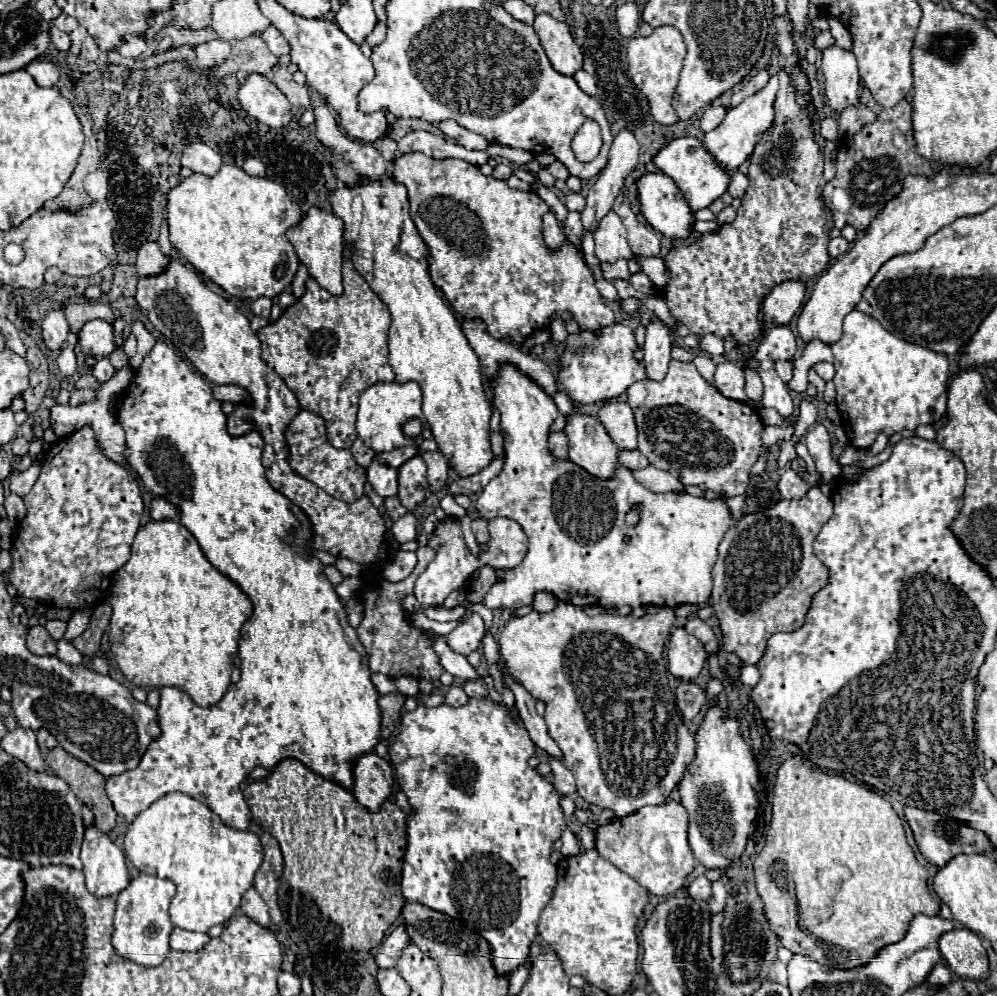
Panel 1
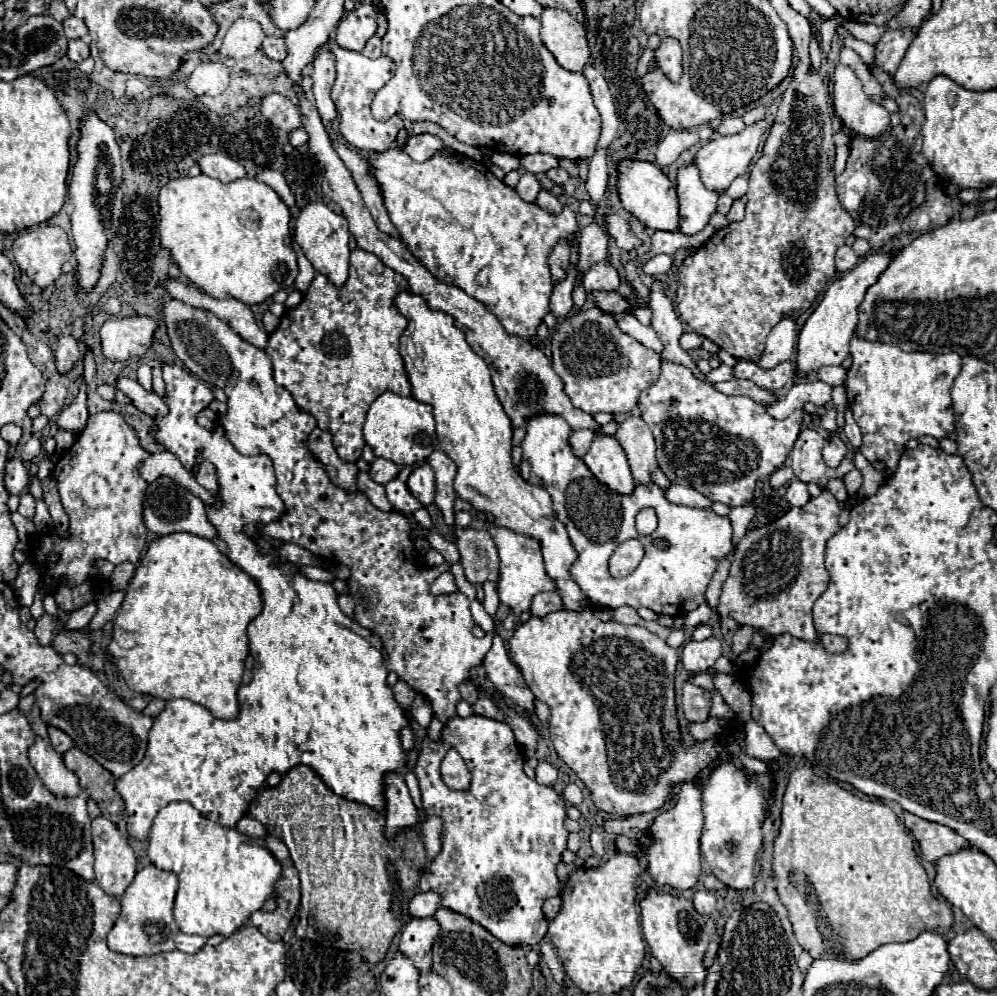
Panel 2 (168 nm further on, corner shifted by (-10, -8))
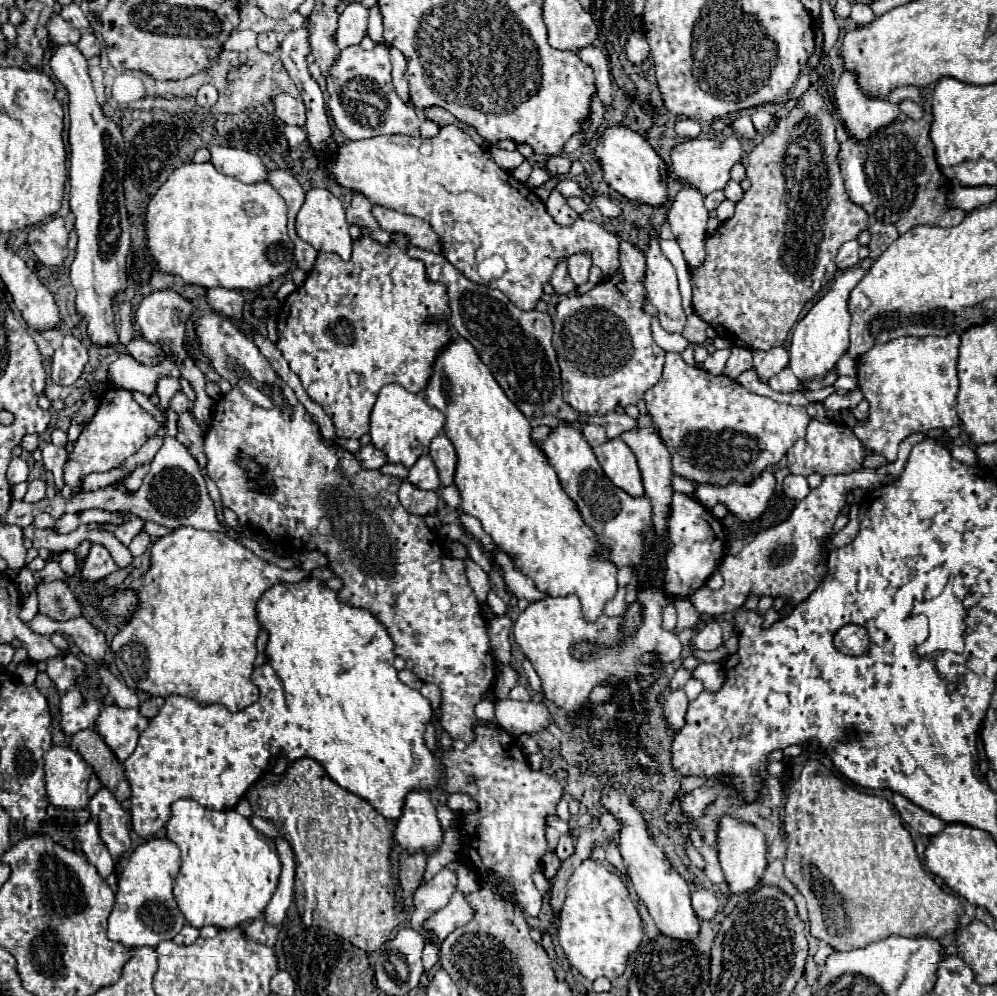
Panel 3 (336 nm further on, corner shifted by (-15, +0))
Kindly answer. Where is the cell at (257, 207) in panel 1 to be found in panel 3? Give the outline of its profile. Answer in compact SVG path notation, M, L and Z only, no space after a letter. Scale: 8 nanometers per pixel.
M205 162L205 164L183 164L181 168L177 168L169 178L167 182L157 190L157 194L151 198L149 206L147 206L147 244L149 244L149 250L153 254L153 258L157 260L159 268L163 272L169 272L169 274L177 274L181 276L187 284L197 284L197 286L203 286L203 288L229 288L229 290L259 290L263 286L267 286L271 280L287 274L293 266L293 242L287 234L287 204L285 200L281 198L281 194L269 184L269 182L255 182L255 184L243 184L239 178L229 178L229 176L223 176L215 170L215 166L211 162Z

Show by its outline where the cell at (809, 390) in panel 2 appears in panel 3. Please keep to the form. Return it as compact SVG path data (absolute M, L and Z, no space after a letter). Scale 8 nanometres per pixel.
M839 376L831 386L833 386L837 392L849 392L849 390L857 388L857 380L855 380L855 378L849 378L849 376Z

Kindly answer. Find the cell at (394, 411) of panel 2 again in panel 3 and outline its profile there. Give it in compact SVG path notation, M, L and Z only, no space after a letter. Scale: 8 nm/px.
M387 384L373 406L371 412L371 440L373 446L383 450L387 454L389 462L403 464L411 468L421 456L429 454L429 444L435 436L443 432L445 426L445 416L429 406L421 394L407 392L401 384Z

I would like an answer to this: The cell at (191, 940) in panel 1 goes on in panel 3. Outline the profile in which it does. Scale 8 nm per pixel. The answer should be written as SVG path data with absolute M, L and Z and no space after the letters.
M187 924L187 926L173 938L173 942L175 942L175 944L193 944L197 938L199 938L199 928L193 928L193 926Z

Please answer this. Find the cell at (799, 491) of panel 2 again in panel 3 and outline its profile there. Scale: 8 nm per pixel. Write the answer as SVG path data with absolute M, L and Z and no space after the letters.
M789 474L785 480L783 480L783 492L793 498L793 500L803 500L807 494L809 494L809 484L807 484L807 478L805 476L795 476L795 474Z

